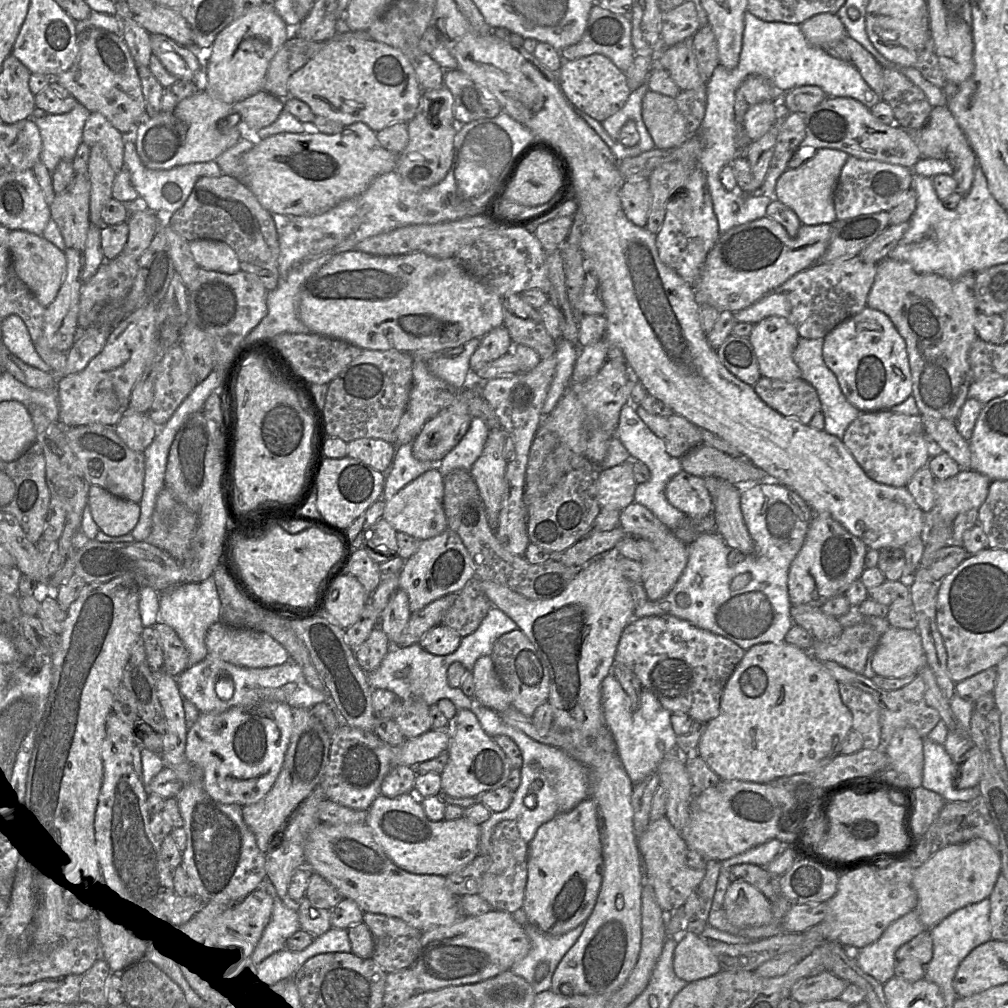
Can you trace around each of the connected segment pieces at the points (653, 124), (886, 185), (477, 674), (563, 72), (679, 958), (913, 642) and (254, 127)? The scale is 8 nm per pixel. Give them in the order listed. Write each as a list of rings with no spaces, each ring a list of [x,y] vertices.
[[[648,90],[642,100],[642,119],[657,148],[678,147],[691,136],[672,97]]]
[[[849,155],[841,169],[834,191],[834,207],[838,220],[865,214],[889,212],[911,188],[912,169],[872,159],[860,159]]]
[[[491,656],[479,657],[472,670],[474,698],[484,707],[501,713],[512,707],[510,697],[500,681]]]
[[[591,54],[575,60],[562,58],[562,66],[556,75],[561,91],[575,110],[582,111],[599,122],[619,111],[631,93],[626,74],[601,54]]]
[[[688,932],[676,938],[678,940],[673,953],[673,970],[679,978],[689,983],[721,971],[717,956],[700,935]]]
[[[889,627],[872,654],[872,669],[885,678],[917,674],[926,664],[921,638],[916,629]]]
[[[261,90],[255,95],[233,104],[233,113],[239,114],[241,118],[237,125],[238,130],[241,132],[241,139],[244,135],[255,134],[261,128],[271,125],[284,109],[284,100]]]

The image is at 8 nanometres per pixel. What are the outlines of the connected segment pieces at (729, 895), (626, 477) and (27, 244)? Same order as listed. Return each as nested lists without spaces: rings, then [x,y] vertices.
[[[731,882],[723,902],[727,920],[736,927],[759,927],[773,921],[770,901],[747,882]]]
[[[632,460],[600,470],[597,479],[597,500],[601,509],[623,510],[634,502],[636,485]]]
[[[24,230],[11,231],[9,249],[15,273],[35,295],[38,302],[47,308],[56,299],[65,277],[67,267],[65,252],[46,240],[43,235]]]

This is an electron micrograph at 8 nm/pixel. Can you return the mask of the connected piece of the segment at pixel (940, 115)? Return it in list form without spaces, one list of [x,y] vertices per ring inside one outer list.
[[[947,106],[933,107],[927,123],[921,129],[922,139],[939,147],[944,153],[951,153],[959,165],[958,191],[965,195],[973,184],[977,157],[956,118]]]

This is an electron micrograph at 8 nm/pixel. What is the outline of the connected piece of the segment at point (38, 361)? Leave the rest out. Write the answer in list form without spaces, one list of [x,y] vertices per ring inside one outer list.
[[[11,315],[3,319],[2,335],[5,346],[24,363],[44,372],[52,372],[38,354],[28,327],[21,317]]]

